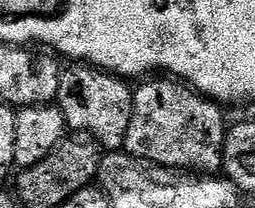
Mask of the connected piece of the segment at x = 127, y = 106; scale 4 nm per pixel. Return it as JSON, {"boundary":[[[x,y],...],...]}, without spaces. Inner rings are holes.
{"boundary":[[[77,63],[69,68],[62,72],[55,102],[63,111],[66,126],[74,134],[88,135],[102,150],[120,150],[125,144],[127,127],[131,127],[134,86],[126,78],[88,63]]]}

